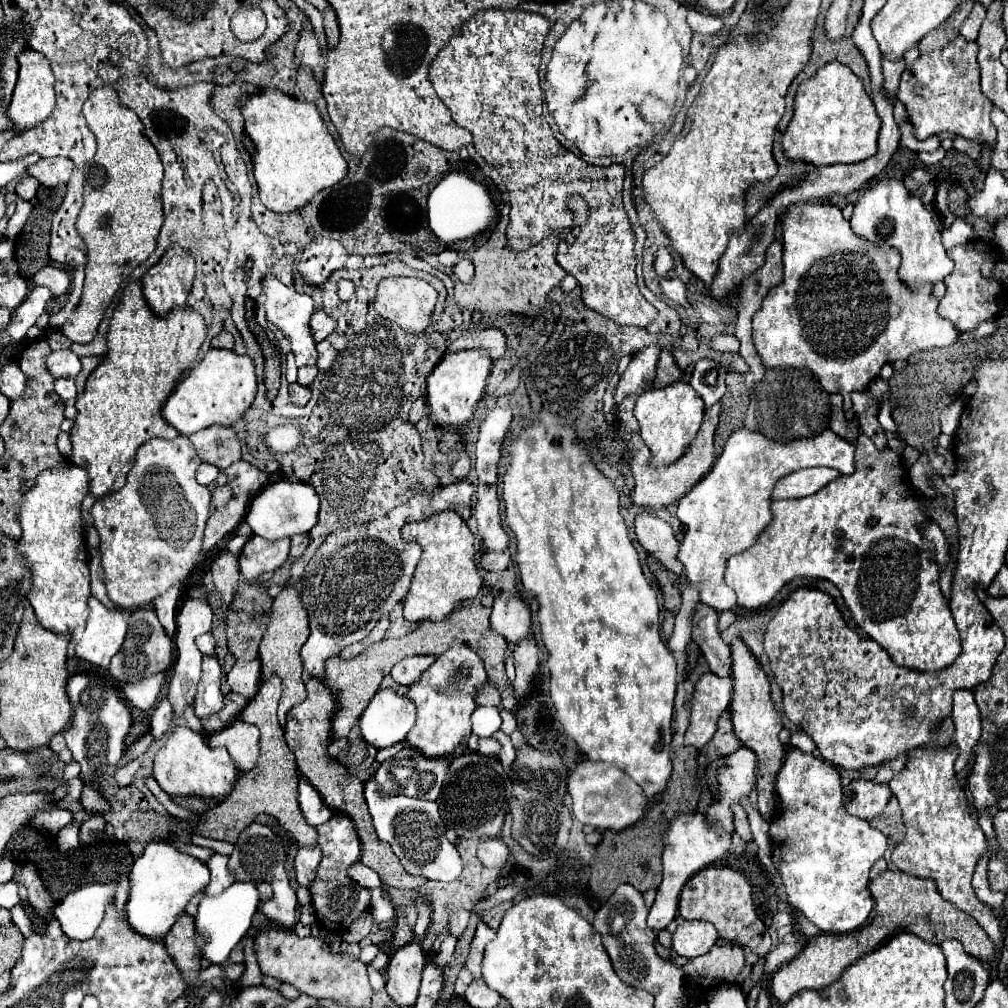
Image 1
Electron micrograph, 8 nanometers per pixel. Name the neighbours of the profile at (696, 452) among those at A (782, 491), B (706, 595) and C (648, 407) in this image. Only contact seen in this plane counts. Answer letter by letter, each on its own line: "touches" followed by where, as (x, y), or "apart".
A: apart
B: touches (697, 481)
C: touches (682, 454)

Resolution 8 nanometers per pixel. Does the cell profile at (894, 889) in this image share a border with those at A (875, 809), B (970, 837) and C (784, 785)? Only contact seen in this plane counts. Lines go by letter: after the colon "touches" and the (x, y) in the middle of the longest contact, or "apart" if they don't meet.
A: apart
B: touches (953, 904)
C: touches (863, 923)

